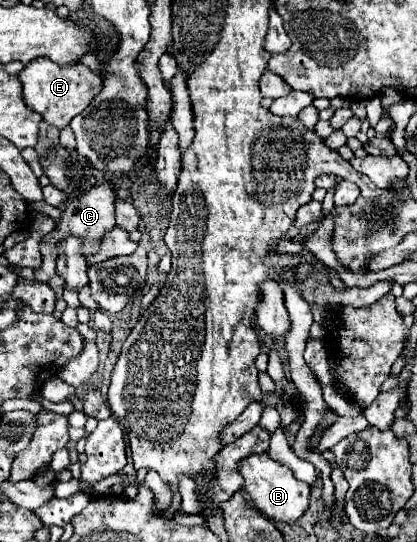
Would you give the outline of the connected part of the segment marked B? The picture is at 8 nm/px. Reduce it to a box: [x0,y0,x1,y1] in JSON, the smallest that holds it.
[240,453,310,525]

